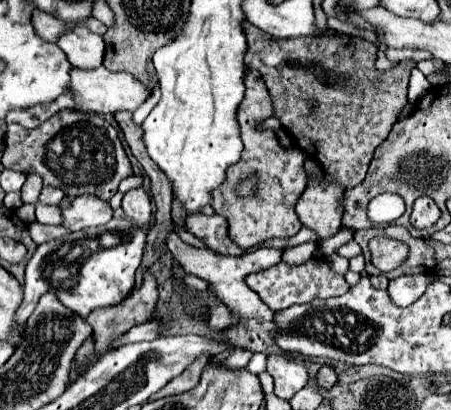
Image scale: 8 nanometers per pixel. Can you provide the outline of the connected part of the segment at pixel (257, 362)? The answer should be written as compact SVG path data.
M257 353L257 355L251 357L251 363L245 367L245 371L253 373L253 375L259 375L259 373L265 371L265 365L267 365L267 357L261 355L261 353Z

